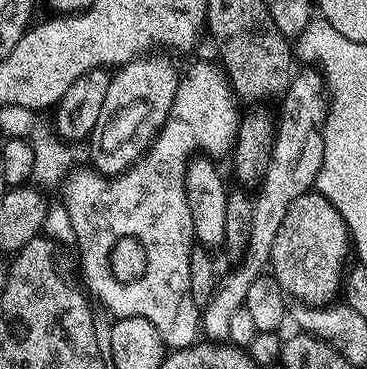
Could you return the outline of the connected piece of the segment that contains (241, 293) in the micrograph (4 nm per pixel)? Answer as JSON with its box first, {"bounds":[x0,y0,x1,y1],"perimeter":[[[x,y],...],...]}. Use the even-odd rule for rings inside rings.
{"bounds":[200,69,327,341],"perimeter":[[[305,69],[294,75],[289,92],[283,96],[280,103],[281,119],[279,115],[276,120],[277,136],[271,153],[271,165],[267,165],[267,177],[255,191],[253,225],[249,245],[241,261],[243,263],[238,262],[228,275],[219,279],[213,299],[200,312],[201,331],[209,341],[228,340],[231,316],[235,314],[235,309],[245,306],[251,281],[255,281],[255,277],[259,277],[270,266],[269,258],[275,245],[275,233],[279,233],[279,225],[283,225],[283,217],[287,209],[291,209],[291,201],[314,190],[317,174],[323,165],[327,87],[322,76],[313,69]]]}

